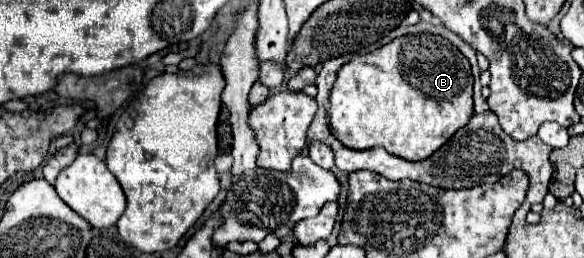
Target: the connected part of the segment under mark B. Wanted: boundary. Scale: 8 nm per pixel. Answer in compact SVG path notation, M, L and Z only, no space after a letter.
M425 32L425 34L413 34L413 36L401 36L395 38L393 42L385 44L383 48L377 48L365 56L355 56L353 60L349 60L337 74L337 80L333 84L331 96L329 96L329 126L331 126L331 134L347 148L351 150L369 150L375 146L385 148L389 154L393 156L401 156L403 160L425 160L429 158L433 152L437 152L437 148L441 148L457 130L465 128L465 124L469 122L469 118L473 116L473 76L471 76L471 64L469 60L461 54L461 48L469 48L465 42L461 42L461 38L457 38L453 32L445 32L445 34L433 34L433 32Z

